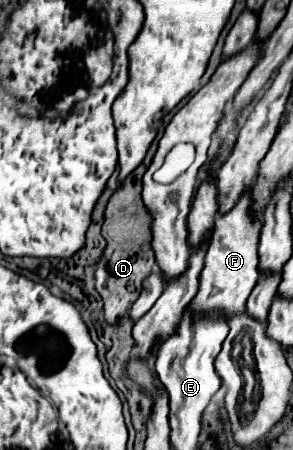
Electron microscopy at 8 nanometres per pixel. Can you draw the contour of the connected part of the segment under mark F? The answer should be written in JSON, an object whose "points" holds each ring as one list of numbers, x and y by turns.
{"points":[[254,186,246,188,246,196,234,204,234,208,226,216,218,216,218,224,214,224,214,232,210,238,210,248,206,252,204,270,200,274,200,288,190,308,194,312,210,312,224,310,226,316,234,312,242,312,246,306,246,298,250,296,254,284,258,282,258,232,262,232,262,220,254,220,254,212,250,212,250,192]]}

